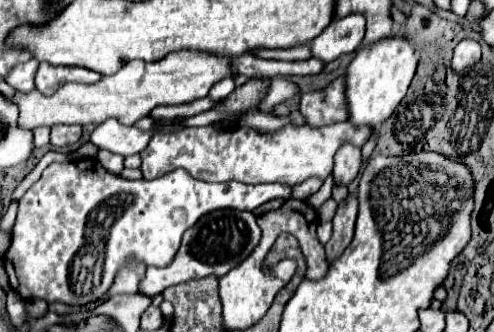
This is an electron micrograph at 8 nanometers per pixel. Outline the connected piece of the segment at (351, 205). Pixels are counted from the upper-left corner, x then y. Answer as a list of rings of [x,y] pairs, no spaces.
[[[349,193],[347,201],[339,203],[337,215],[333,219],[333,237],[325,245],[327,263],[331,265],[351,243],[353,231],[355,231],[355,219],[357,219],[357,197],[355,193]]]

